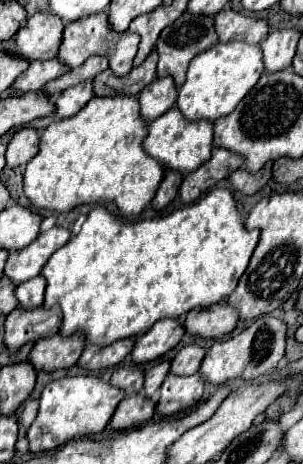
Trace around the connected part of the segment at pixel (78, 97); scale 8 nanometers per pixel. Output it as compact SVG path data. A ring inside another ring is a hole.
M86 80L82 84L76 84L68 90L64 90L56 100L56 114L58 118L70 118L74 116L80 108L86 106L88 100L94 98L94 86L92 86L92 80Z

